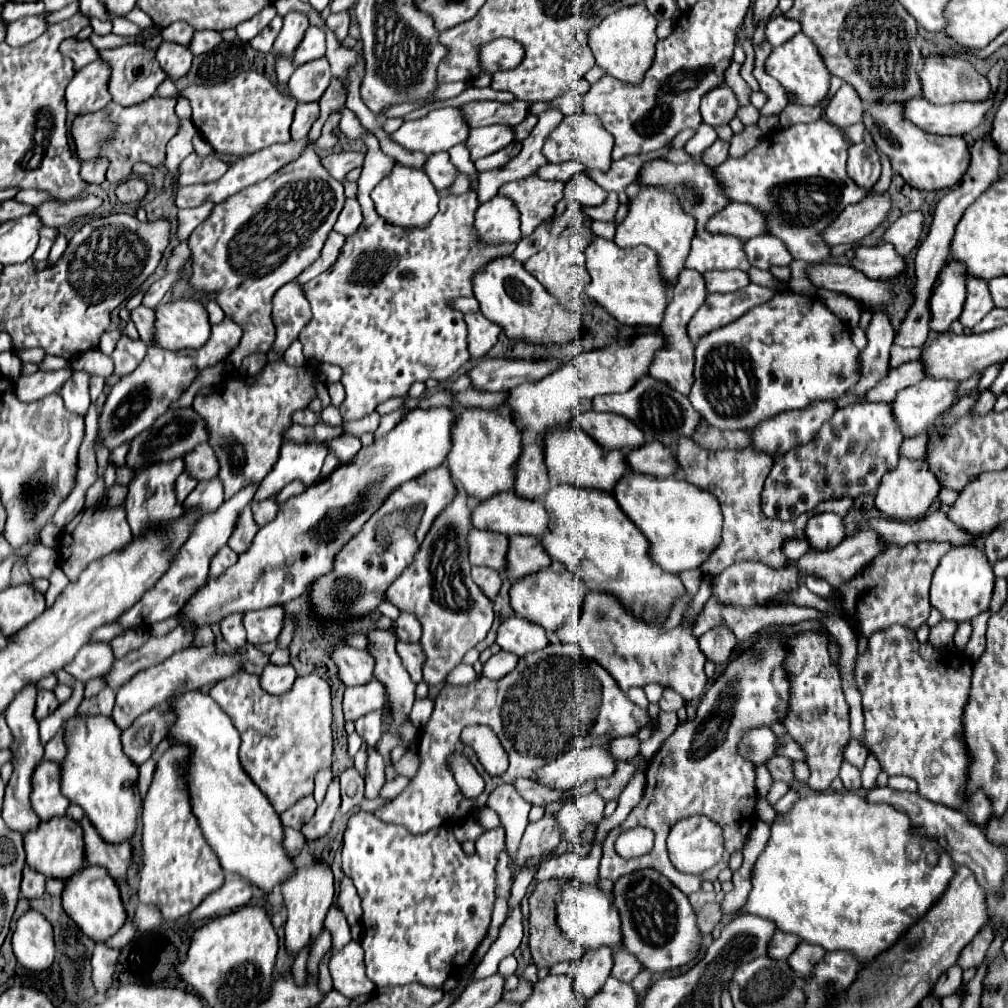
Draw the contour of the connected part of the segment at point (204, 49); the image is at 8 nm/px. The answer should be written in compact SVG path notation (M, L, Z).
M196 31L196 37L192 39L192 53L202 55L212 51L216 45L222 43L222 35L218 31Z

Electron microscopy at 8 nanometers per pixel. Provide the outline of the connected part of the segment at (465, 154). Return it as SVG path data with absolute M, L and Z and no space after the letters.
M458 144L452 147L448 153L450 155L450 160L458 169L458 171L466 173L470 176L470 189L472 191L476 191L479 172L476 170L474 163L470 159L470 153L468 149L464 146L464 144Z

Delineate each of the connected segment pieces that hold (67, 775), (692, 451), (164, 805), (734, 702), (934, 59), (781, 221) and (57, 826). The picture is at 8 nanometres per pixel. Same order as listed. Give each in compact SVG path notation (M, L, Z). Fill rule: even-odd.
M76 713L64 721L66 757L60 761L60 789L84 809L86 817L98 829L102 839L120 843L130 839L138 831L140 795L136 789L138 767L128 761L120 745L120 729L106 715L82 715Z
M682 437L678 441L676 461L678 461L680 471L690 471L692 461L694 461L694 485L700 485L700 489L712 493L722 505L722 515L724 515L722 541L714 549L714 553L700 565L700 571L708 577L716 577L726 567L740 563L740 561L760 561L768 567L782 567L786 561L784 553L780 553L780 545L784 537L804 537L804 525L808 517L812 517L814 513L832 511L836 515L846 515L848 509L852 507L852 499L844 497L844 499L822 501L820 505L816 505L814 511L802 513L800 517L792 521L780 521L780 519L766 517L760 507L760 493L762 493L768 473L772 471L774 457L766 451L756 451L754 447L708 451L700 447L696 441L692 441L690 437Z
M170 747L158 761L152 785L142 805L142 847L144 867L140 871L138 899L146 905L156 905L162 919L176 921L192 913L204 897L224 885L224 873L216 853L204 841L202 829L192 815L188 791L180 781L176 761L188 755L186 747Z
M766 633L760 635L748 649L742 649L742 653L738 653L734 659L728 661L726 669L722 671L722 675L706 689L706 693L700 697L700 705L696 711L694 719L686 719L682 721L676 731L662 743L662 747L658 749L658 753L648 761L648 769L646 769L646 789L644 789L644 797L636 807L636 813L630 813L628 819L618 825L616 829L612 829L604 843L604 855L600 861L600 877L606 877L610 881L616 881L618 877L622 877L624 873L632 873L636 869L658 869L660 873L664 873L682 893L690 895L694 891L700 891L700 883L702 881L716 881L718 873L722 869L728 867L728 861L732 857L734 851L742 851L746 839L750 837L750 831L756 823L756 765L752 761L748 761L746 757L740 755L738 751L738 743L740 739L754 727L770 727L774 723L782 723L790 705L790 695L792 695L792 685L790 685L790 675L784 667L788 655L788 641L784 635L780 633ZM690 815L706 815L712 817L722 829L724 829L724 839L726 839L726 853L724 859L718 863L718 867L708 869L704 875L686 875L676 871L676 867L670 863L668 859L668 851L666 851L666 837L670 827ZM634 827L648 827L654 831L654 847L650 853L642 855L642 857L632 857L632 859L624 859L616 853L614 843L618 839L618 835L626 829L634 829Z
M930 55L924 59L920 83L922 83L922 97L934 105L958 103L958 101L984 101L990 95L990 83L984 75L980 75L974 65L962 57L952 55Z
M818 119L764 135L752 151L740 159L726 159L714 173L728 187L732 201L754 205L766 213L768 233L780 237L794 259L814 263L830 253L826 245L820 245L820 233L846 205L858 203L866 195L866 189L856 185L846 173L848 149L850 141L844 133Z
M52 817L50 821L42 821L36 829L28 831L24 835L24 849L26 849L26 863L32 869L44 873L46 877L66 879L84 865L82 827L68 817Z

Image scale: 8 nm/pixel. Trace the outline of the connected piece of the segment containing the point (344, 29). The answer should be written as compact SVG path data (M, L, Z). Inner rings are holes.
M348 11L332 13L332 15L326 19L326 25L330 25L330 29L334 29L334 33L338 35L338 39L344 41L344 37L348 35Z

